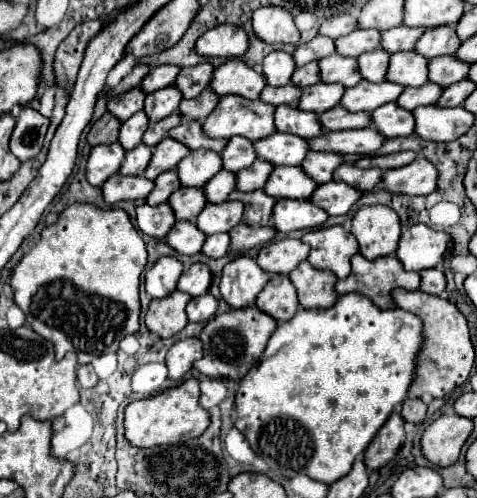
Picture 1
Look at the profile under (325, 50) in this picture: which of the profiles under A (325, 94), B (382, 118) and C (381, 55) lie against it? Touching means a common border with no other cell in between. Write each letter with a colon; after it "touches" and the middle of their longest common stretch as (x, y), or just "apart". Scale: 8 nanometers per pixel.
A: apart
B: apart
C: apart

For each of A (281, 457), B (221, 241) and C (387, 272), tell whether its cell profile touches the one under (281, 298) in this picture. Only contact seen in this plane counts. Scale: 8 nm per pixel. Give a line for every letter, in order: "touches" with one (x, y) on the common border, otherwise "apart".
A: touches (291, 318)
B: apart
C: apart

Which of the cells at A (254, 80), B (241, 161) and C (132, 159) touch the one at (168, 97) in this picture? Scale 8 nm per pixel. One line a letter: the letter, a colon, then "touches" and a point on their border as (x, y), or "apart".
A: apart
B: apart
C: apart

